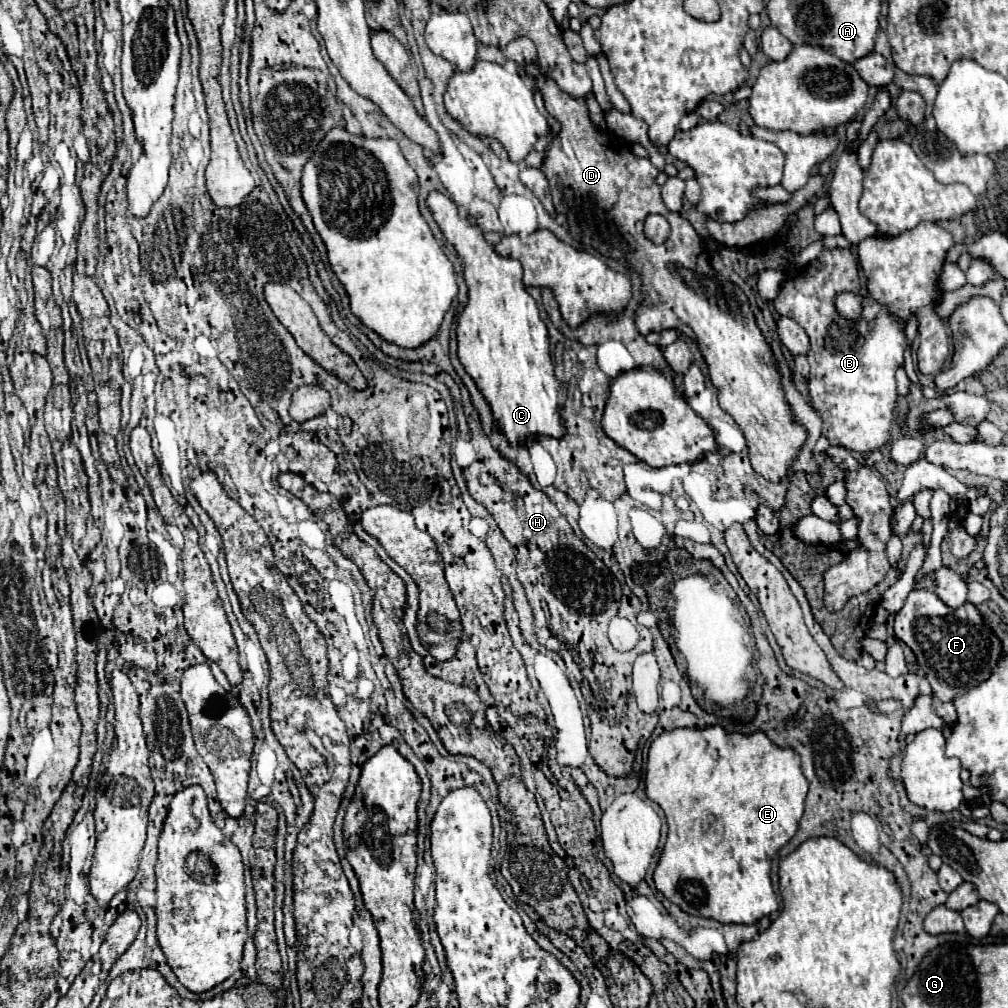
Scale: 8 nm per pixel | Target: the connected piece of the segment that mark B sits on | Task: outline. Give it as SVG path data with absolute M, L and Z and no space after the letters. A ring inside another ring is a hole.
M848 248L824 250L820 258L810 262L788 278L774 300L780 316L796 320L810 338L810 400L824 420L822 434L830 446L842 446L856 452L872 452L890 440L892 410L896 406L894 372L904 362L904 322L892 318L886 306L872 298L862 298L864 316L860 322L842 318L834 308L836 292L858 292L858 264Z

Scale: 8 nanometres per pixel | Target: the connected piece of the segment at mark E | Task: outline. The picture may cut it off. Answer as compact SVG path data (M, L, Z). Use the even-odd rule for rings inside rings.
M708 726L704 730L698 728L678 728L672 732L662 732L648 750L648 766L646 766L646 794L652 802L658 802L660 808L666 812L666 822L668 822L668 838L660 856L660 862L654 870L654 886L658 892L662 892L672 904L680 906L686 914L692 916L704 916L712 918L722 924L756 924L760 918L770 916L772 912L779 909L779 899L772 890L770 884L770 868L772 868L772 858L774 854L796 834L798 830L798 820L802 818L804 812L804 800L808 794L808 782L800 770L800 756L790 750L790 748L778 748L774 746L766 734L756 732L752 736L742 736L742 734L726 734L720 726ZM708 814L716 816L716 822L710 828L710 834L702 834L700 830L700 820Z

